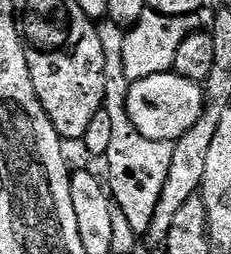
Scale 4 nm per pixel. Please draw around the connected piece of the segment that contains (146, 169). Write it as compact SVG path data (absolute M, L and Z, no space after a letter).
M101 21L97 23L97 32L99 33L99 41L103 44L103 57L105 58L105 106L104 111L111 117L111 149L107 156L107 162L109 162L109 179L107 175L107 186L111 192L111 198L115 204L115 207L122 210L125 213L125 217L131 226L131 229L138 235L148 234L150 224L152 223L155 215L155 209L159 205L159 199L163 193L163 187L167 185L167 175L171 173L171 157L173 156L173 144L164 143L163 141L151 141L147 137L143 137L143 133L139 133L139 129L135 129L135 125L131 125L131 117L127 113L127 93L129 92L130 81L124 73L123 65L123 47L124 39L126 36L126 28L115 25L108 21Z

